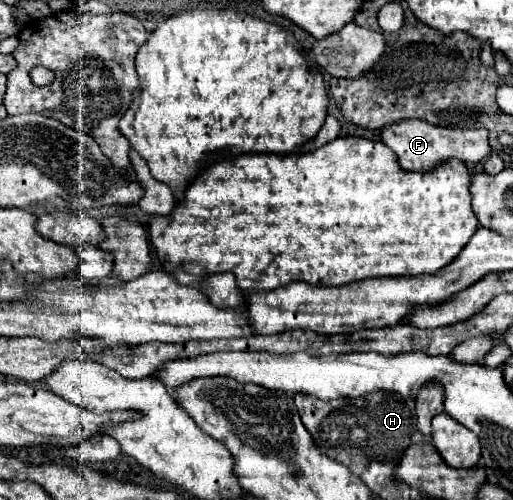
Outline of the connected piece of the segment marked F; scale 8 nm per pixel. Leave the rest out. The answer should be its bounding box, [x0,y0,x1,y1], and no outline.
[382,120,490,170]

